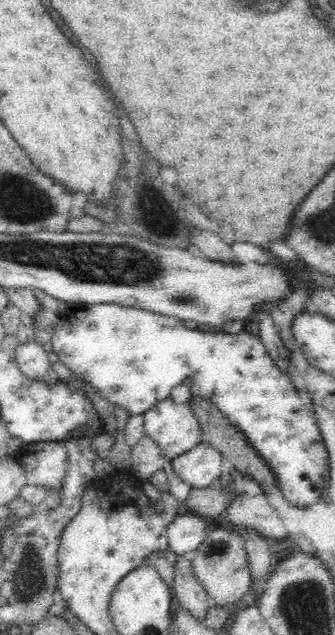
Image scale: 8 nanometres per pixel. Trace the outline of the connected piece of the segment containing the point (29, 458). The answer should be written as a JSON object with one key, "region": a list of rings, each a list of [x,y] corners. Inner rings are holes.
{"region":[[[38,441],[24,443],[16,452],[16,460],[24,468],[28,485],[59,489],[62,486],[68,464],[65,441]]]}

